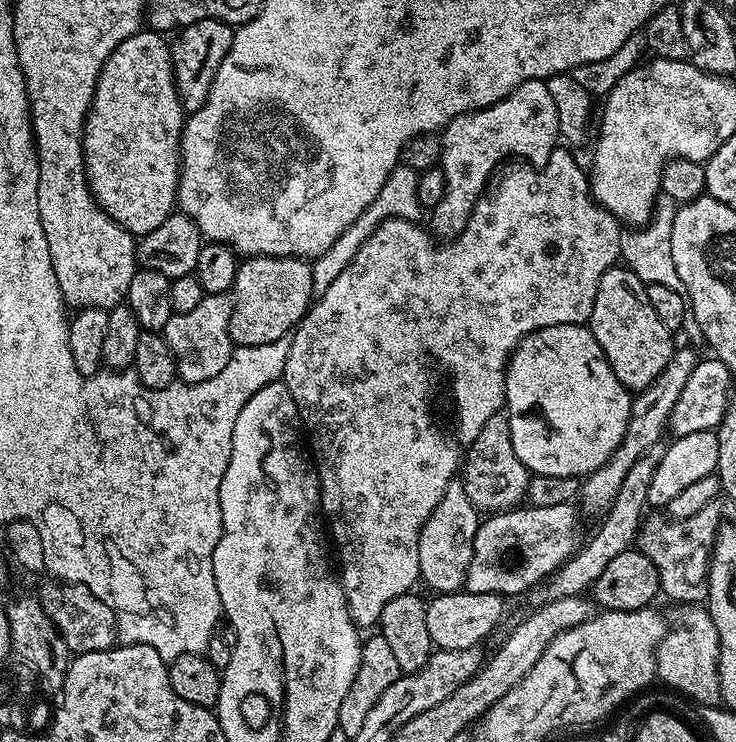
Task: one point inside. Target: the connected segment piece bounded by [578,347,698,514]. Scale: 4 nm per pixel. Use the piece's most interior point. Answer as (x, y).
(652, 405)

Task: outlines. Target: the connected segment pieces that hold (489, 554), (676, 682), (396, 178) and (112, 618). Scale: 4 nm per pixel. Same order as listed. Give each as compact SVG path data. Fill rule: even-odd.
M559 504L534 508L517 506L481 519L480 528L474 538L474 554L468 567L467 591L470 592L499 592L505 598L516 596L527 588L540 583L546 576L551 577L568 560L573 551L572 539L576 536L576 512L572 504Z
M688 606L680 616L680 625L673 632L659 637L656 646L655 679L669 684L676 692L697 700L697 705L719 705L720 675L718 674L718 654L720 642L716 639L716 628L707 611L700 606Z
M396 167L382 186L382 190L378 190L378 198L374 202L370 202L370 206L366 206L366 210L362 210L362 214L358 214L358 218L354 218L354 222L350 222L350 226L346 226L346 230L342 230L338 242L334 242L334 246L330 246L330 250L326 250L321 256L315 257L311 261L313 281L327 282L338 278L338 274L342 274L342 270L346 270L350 266L350 262L354 262L354 254L358 254L358 250L362 250L362 246L370 238L370 234L374 234L374 230L378 230L378 226L383 220L419 221L421 219L420 211L422 211L421 183L421 177L413 168Z
M52 582L56 584L44 584L38 591L40 605L44 607L44 612L50 618L50 622L60 634L60 639L69 653L79 654L81 652L101 652L113 647L118 640L118 616L112 611L106 602L102 602L84 584L73 584L71 582Z

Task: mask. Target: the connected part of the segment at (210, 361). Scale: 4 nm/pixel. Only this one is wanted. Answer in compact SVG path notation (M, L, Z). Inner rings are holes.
M219 292L213 296L205 294L197 308L187 314L173 314L166 322L163 335L174 354L176 375L183 383L197 384L210 378L218 378L230 362L234 345L230 338L230 314L232 313L231 295Z

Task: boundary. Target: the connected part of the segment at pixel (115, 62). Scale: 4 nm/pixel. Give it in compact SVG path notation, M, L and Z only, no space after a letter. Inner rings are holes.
M141 30L126 38L122 43L108 55L108 60L102 66L100 77L94 90L92 105L88 116L84 119L84 174L88 178L88 187L92 189L92 197L96 203L114 222L118 222L133 236L139 238L150 234L150 230L158 230L166 218L173 215L178 204L178 181L180 178L180 165L182 153L180 151L180 133L184 131L186 109L177 93L176 79L172 73L172 49L169 41L159 32Z

